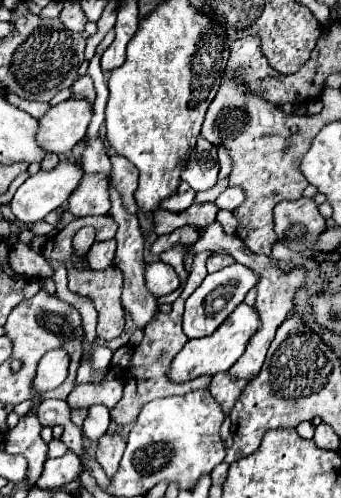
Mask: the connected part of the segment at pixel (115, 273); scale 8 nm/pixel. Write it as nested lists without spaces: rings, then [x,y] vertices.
[[[67,265],[69,271],[69,291],[77,295],[91,297],[97,313],[97,337],[111,341],[121,335],[125,327],[125,309],[121,305],[123,293],[123,271],[117,267],[103,271],[79,271]]]

